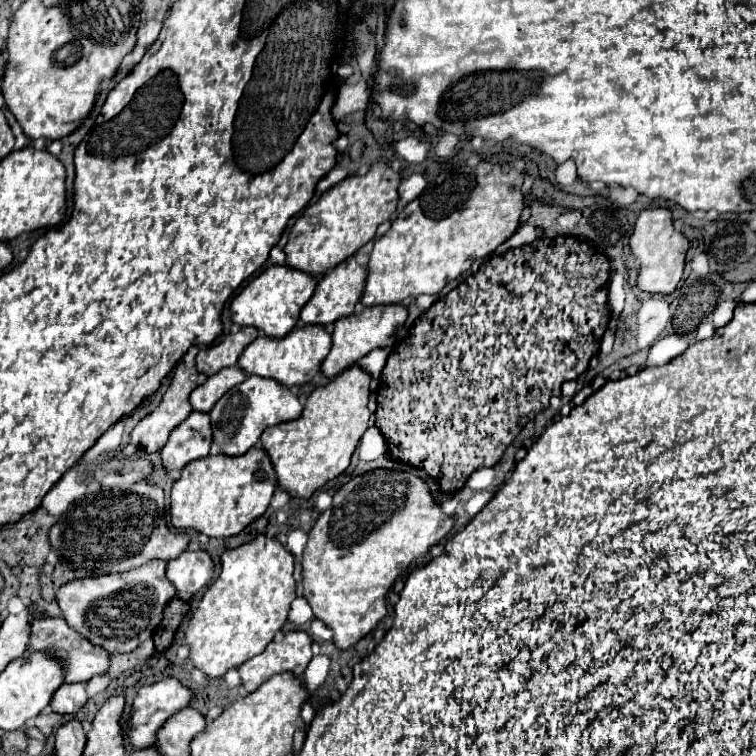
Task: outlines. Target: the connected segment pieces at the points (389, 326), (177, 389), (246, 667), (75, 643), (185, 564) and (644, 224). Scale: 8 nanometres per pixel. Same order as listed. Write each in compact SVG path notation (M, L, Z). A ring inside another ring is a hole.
M378 305L378 307L364 307L362 311L348 315L348 317L340 317L334 323L332 329L332 349L326 355L326 359L320 365L320 371L326 377L336 377L338 373L342 373L344 369L352 367L360 357L368 355L372 349L378 347L392 347L394 343L394 331L404 325L408 317L408 311L402 305Z
M180 363L180 365L176 367L176 375L174 375L174 379L172 379L172 383L170 383L170 387L168 387L168 391L166 391L160 407L156 407L150 415L146 415L146 417L134 427L134 431L130 433L130 445L140 447L140 449L144 449L146 453L160 451L160 449L166 445L170 431L172 431L174 427L178 427L178 425L190 415L192 409L190 409L188 395L190 395L198 385L202 385L204 379L206 379L206 375L200 375L200 373L196 373L194 369L184 369L184 365Z
M288 631L282 639L268 643L268 647L242 663L240 679L242 687L252 693L266 679L276 673L290 671L294 677L302 677L312 659L312 639L304 631Z
M48 615L30 617L30 639L28 639L28 647L26 647L24 655L36 653L36 651L42 651L42 653L46 653L62 663L64 683L78 683L78 681L86 683L94 675L106 673L108 665L110 665L110 655L104 649L90 645L90 641L82 639L80 633L70 629L66 625L66 621L62 621L60 617L48 617Z
M184 551L180 557L172 559L166 569L166 577L180 593L198 593L210 583L212 575L214 563L206 551Z
M644 209L634 225L634 233L630 235L630 249L632 255L640 261L640 271L638 271L638 289L646 293L658 293L658 295L670 295L684 269L684 257L688 251L688 239L674 229L672 223L672 213L668 209Z

